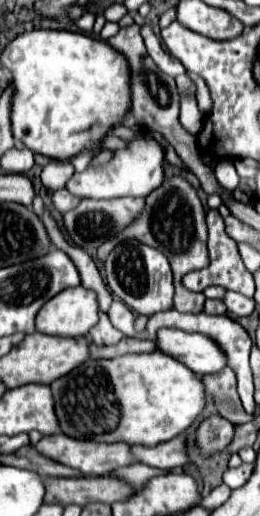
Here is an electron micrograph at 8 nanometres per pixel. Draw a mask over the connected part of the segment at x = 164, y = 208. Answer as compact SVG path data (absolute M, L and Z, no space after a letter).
M168 176L160 188L156 188L152 194L146 196L146 206L140 218L136 220L136 224L132 224L132 228L124 232L124 236L126 238L132 236L142 244L160 250L168 258L174 272L174 286L176 286L174 306L178 312L198 314L204 310L206 296L202 292L190 292L188 288L184 288L182 276L192 270L202 270L210 264L206 250L206 238L208 238L206 212L202 208L196 190L182 176Z

